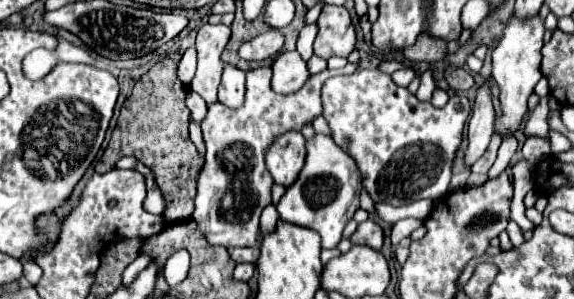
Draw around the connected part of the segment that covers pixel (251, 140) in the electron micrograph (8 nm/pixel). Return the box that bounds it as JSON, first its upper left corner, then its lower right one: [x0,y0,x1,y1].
[193,65,355,247]

